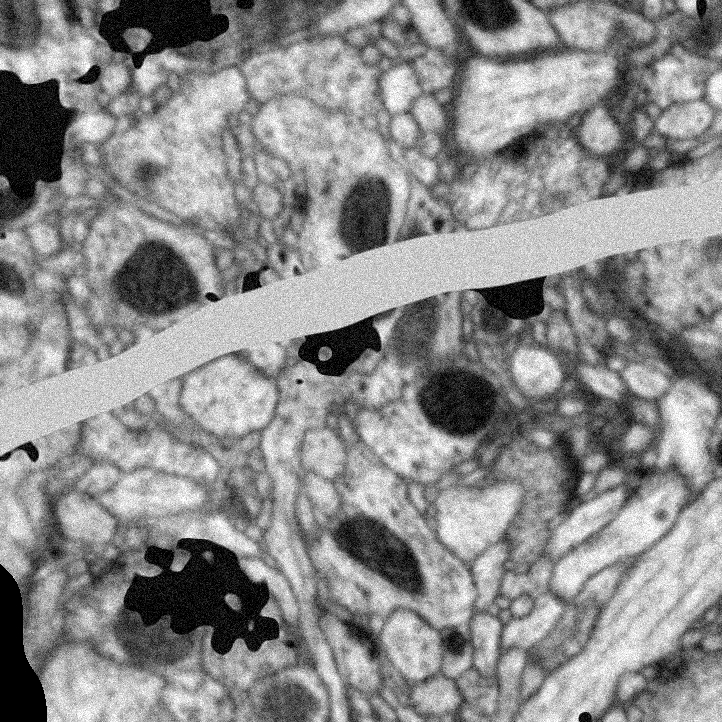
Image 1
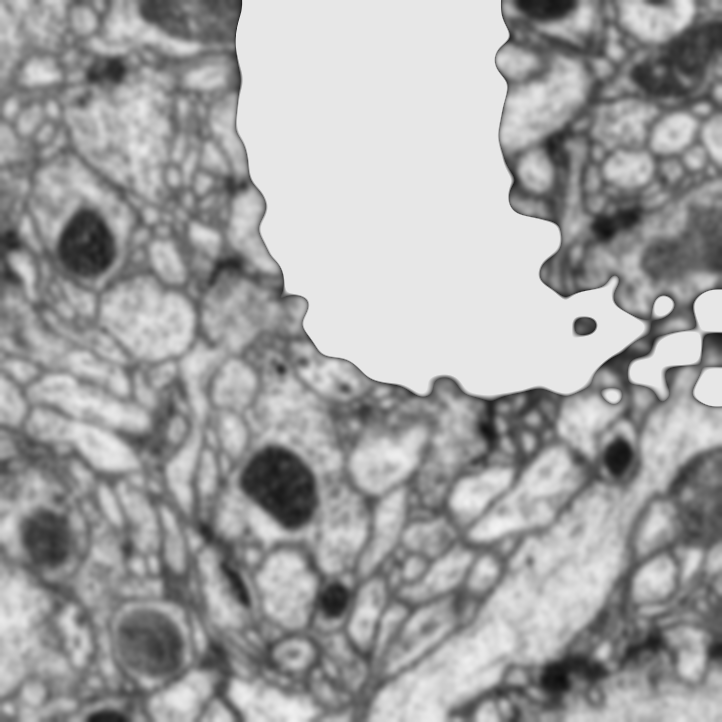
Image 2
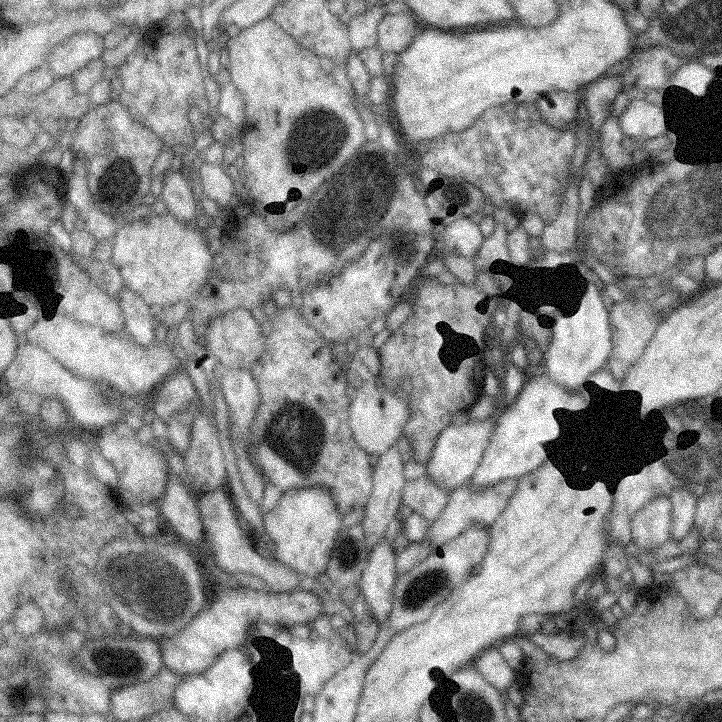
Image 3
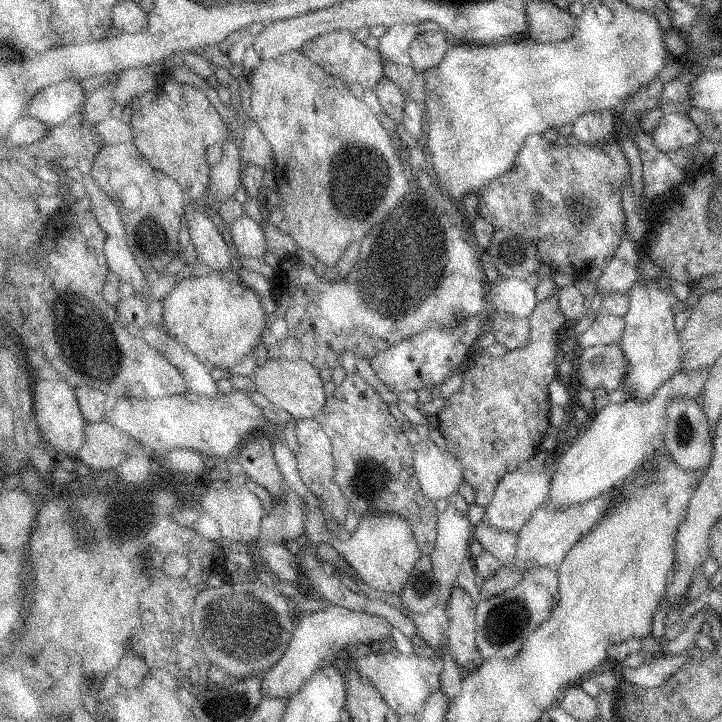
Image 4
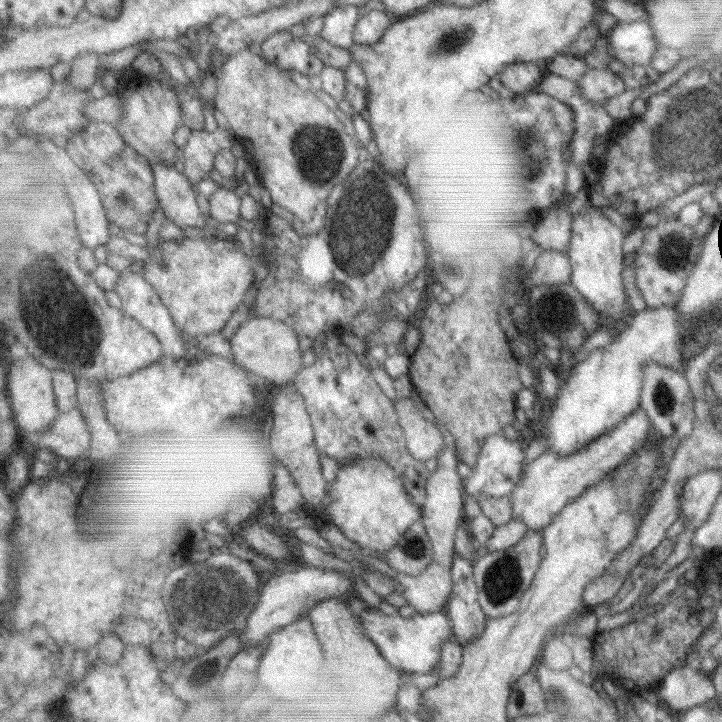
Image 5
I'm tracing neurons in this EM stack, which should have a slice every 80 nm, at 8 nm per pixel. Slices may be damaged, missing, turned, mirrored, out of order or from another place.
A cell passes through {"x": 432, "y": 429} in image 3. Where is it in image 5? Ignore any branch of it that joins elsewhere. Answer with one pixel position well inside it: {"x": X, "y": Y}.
{"x": 466, "y": 372}

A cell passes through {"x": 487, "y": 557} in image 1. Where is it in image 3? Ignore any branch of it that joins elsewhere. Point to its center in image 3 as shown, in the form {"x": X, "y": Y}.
{"x": 390, "y": 478}

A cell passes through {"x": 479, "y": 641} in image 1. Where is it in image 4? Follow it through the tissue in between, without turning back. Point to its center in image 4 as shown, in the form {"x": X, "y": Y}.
{"x": 462, "y": 610}

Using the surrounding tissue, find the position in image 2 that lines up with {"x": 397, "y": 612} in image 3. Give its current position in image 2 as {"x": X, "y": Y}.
{"x": 386, "y": 662}

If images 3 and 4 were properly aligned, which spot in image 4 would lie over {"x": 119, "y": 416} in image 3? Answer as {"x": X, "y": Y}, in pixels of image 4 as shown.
{"x": 202, "y": 473}

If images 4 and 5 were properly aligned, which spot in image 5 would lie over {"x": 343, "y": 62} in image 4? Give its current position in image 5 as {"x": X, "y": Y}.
{"x": 289, "y": 58}

